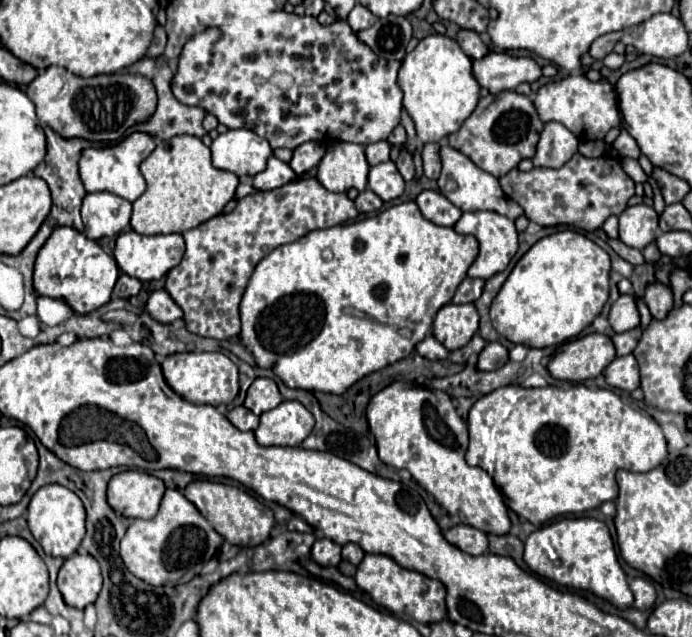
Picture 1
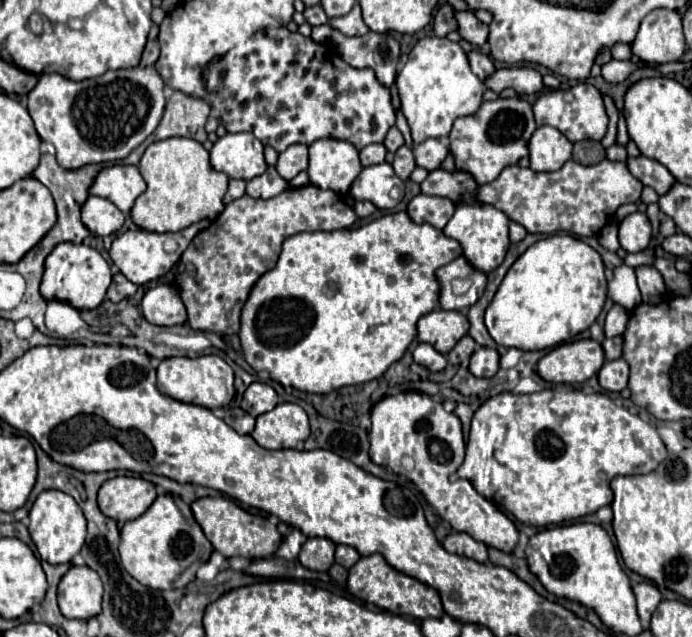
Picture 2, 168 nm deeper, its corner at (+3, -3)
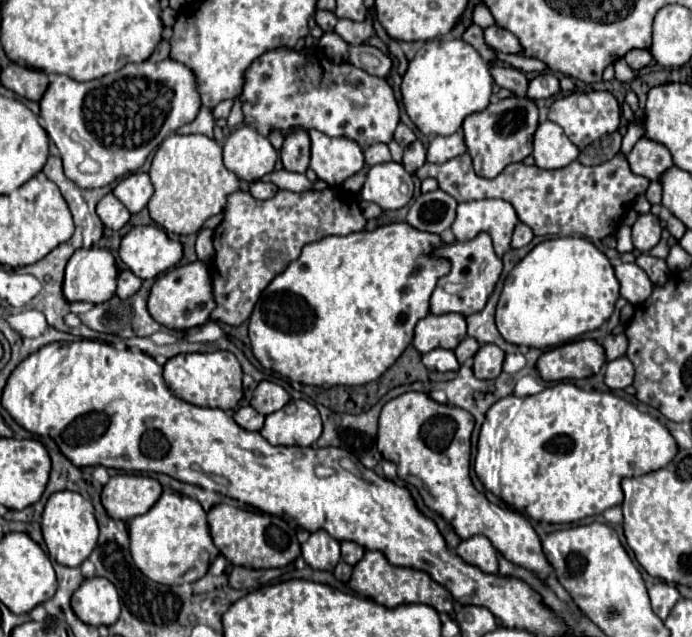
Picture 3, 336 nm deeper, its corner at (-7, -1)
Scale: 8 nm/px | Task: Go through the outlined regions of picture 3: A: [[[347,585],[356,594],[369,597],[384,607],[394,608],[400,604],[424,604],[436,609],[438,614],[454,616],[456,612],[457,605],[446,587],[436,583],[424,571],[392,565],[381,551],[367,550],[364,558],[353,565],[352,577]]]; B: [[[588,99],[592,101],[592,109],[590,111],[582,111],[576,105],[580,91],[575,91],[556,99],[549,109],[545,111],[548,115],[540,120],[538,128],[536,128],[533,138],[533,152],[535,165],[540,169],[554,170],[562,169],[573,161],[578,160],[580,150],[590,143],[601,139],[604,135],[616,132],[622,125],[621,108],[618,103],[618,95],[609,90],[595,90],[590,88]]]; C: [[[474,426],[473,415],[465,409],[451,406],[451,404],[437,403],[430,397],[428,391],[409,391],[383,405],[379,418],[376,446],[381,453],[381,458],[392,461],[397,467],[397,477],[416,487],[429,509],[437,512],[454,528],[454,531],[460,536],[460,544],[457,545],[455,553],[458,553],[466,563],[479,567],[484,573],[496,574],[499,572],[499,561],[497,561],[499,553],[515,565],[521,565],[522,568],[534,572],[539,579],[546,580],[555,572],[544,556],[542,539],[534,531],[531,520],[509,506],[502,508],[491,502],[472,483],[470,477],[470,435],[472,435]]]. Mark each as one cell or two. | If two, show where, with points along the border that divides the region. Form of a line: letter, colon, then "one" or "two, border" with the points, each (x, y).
A: one
B: two, border (544, 118), (555, 122), (579, 150)
C: two, border (460, 540), (474, 534), (483, 534), (497, 553)

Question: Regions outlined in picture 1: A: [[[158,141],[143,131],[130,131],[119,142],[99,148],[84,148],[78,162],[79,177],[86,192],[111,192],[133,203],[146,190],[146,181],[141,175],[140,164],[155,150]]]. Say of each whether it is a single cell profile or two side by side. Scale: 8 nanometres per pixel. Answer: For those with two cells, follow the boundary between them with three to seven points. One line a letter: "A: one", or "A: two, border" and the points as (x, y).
A: one

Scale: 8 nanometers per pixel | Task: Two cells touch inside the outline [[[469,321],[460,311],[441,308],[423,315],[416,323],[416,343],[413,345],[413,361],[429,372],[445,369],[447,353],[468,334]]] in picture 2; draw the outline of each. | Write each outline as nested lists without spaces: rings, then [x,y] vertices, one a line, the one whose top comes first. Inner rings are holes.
[[[441,308],[423,315],[416,323],[416,342],[428,343],[444,356],[468,334],[469,321],[460,311]]]
[[[416,342],[413,345],[413,361],[425,367],[429,372],[439,372],[445,369],[448,364],[446,358],[428,343]]]

